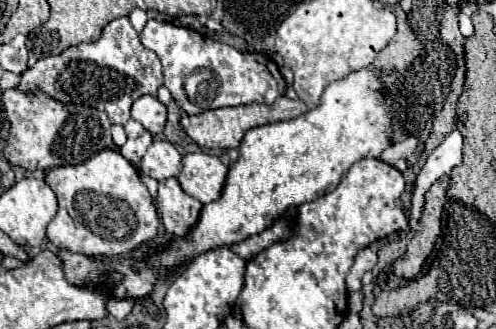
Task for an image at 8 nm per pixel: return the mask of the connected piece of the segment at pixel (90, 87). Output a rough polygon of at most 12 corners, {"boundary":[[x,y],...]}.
{"boundary":[[128,17],[38,59],[16,89],[90,105],[112,123],[156,95],[162,63]]}

